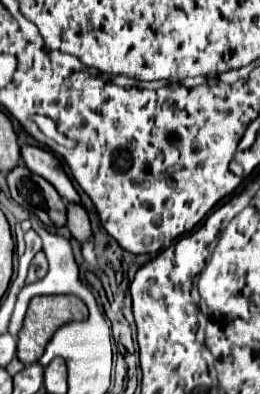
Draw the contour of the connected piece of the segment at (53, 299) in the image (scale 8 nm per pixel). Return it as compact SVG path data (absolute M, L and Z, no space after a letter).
M58 294L58 296L34 296L30 300L30 306L28 306L28 312L26 312L26 318L24 318L24 326L18 334L18 358L20 362L24 364L32 364L32 362L38 362L40 356L44 354L44 348L48 344L48 340L54 336L54 332L68 324L68 322L74 322L74 320L86 320L88 318L88 308L86 304L78 298L78 296L64 296L64 294Z

